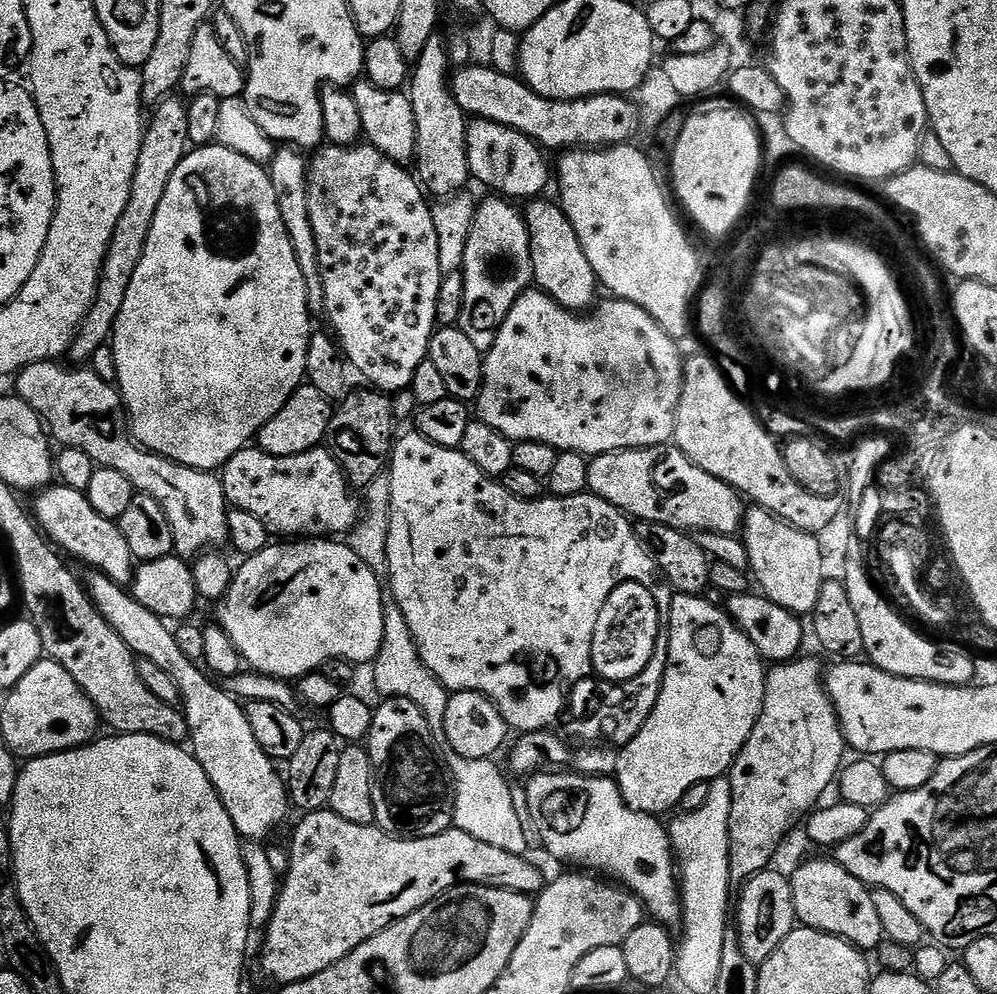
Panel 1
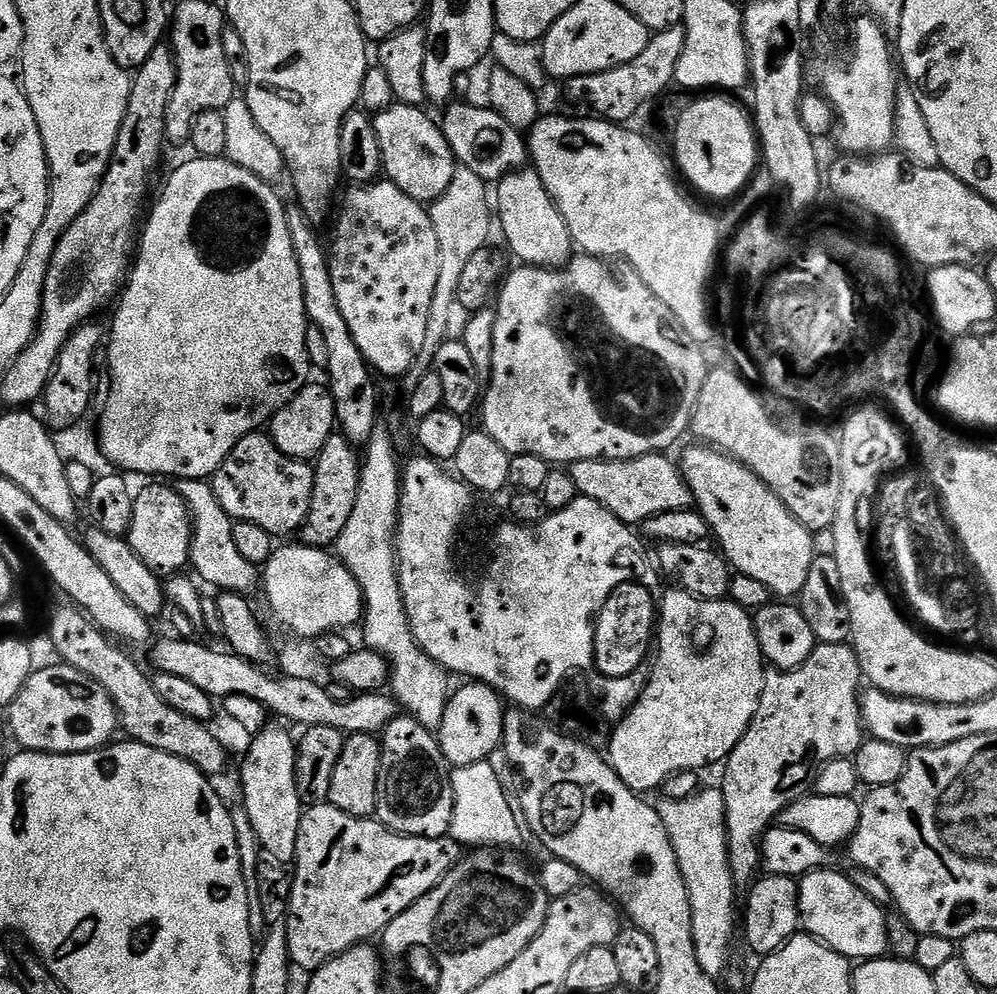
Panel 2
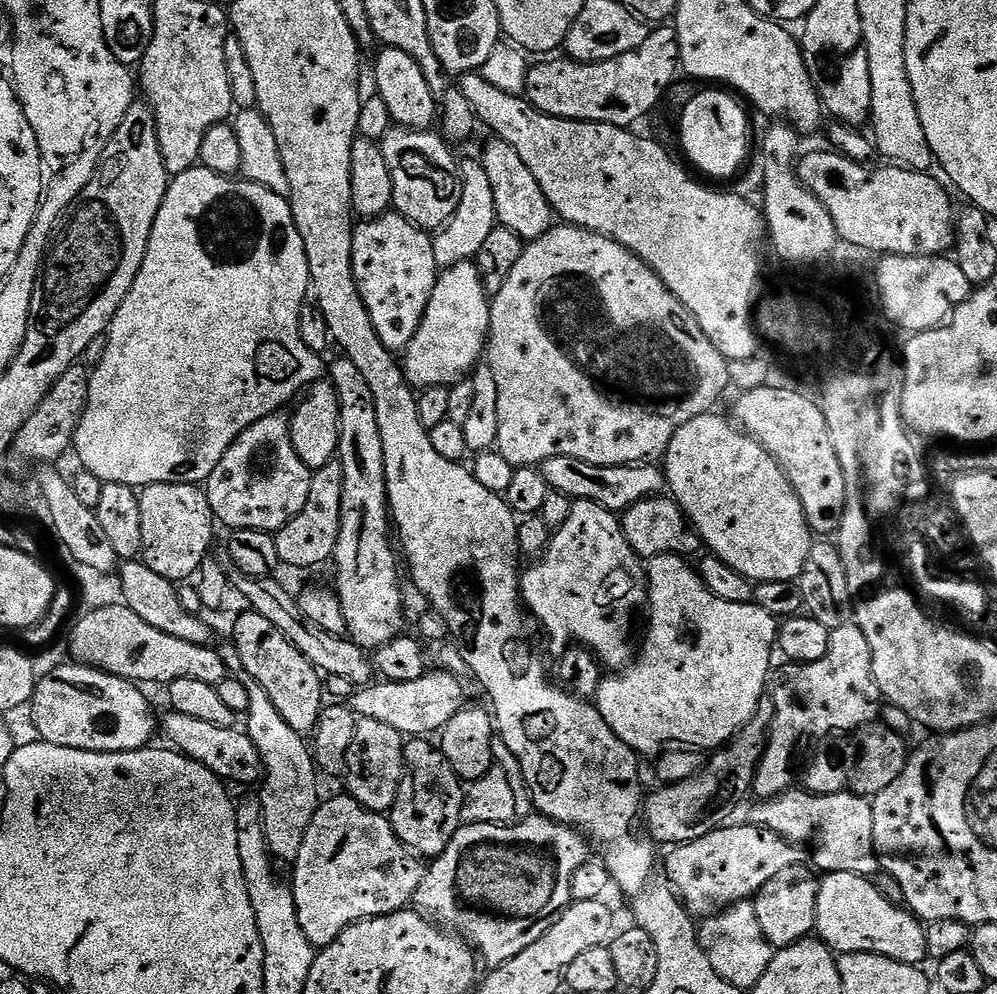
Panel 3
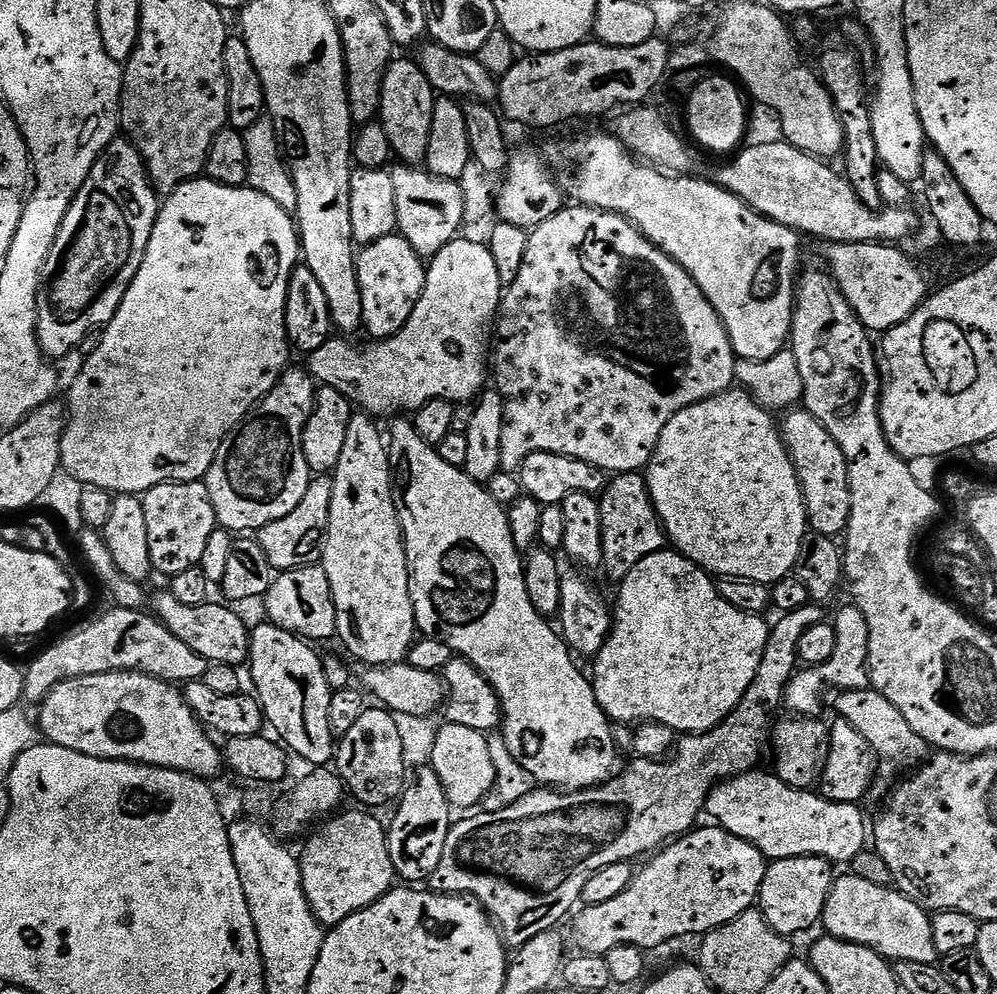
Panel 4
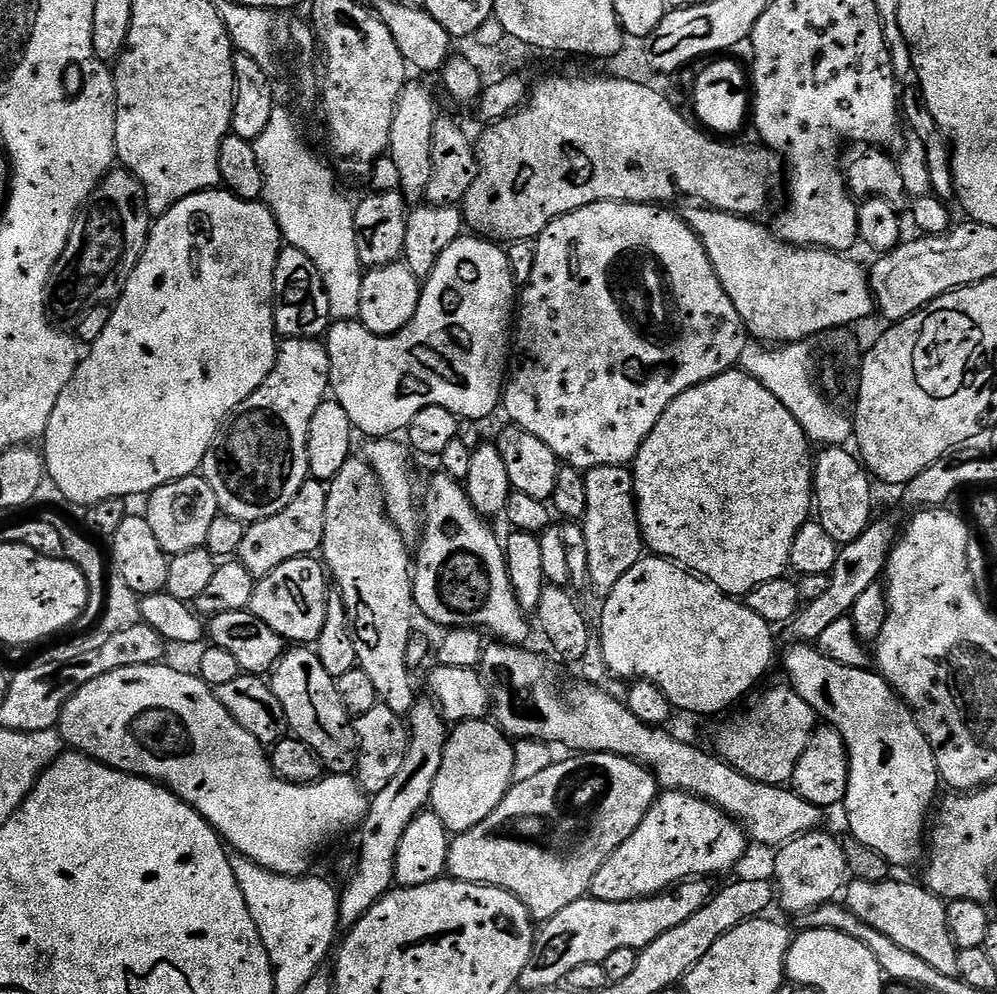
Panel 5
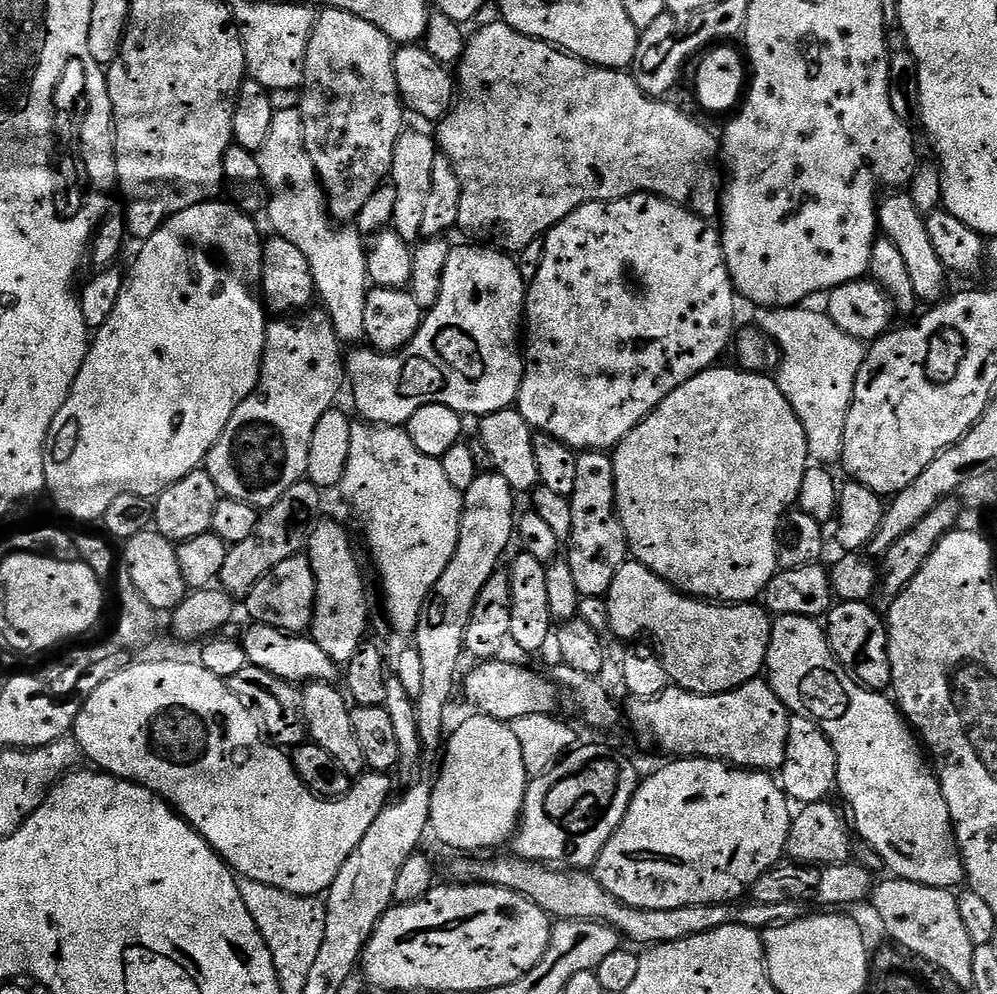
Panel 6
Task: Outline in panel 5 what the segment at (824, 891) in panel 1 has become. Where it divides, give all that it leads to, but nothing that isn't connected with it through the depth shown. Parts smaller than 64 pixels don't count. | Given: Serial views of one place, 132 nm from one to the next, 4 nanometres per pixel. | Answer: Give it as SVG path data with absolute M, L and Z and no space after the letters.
M895 878L882 882L852 880L846 889L846 903L851 912L866 922L866 926L874 926L874 930L898 942L898 946L910 950L910 954L918 954L918 958L930 962L938 974L958 976L958 949L946 926L945 901L916 884L899 884Z

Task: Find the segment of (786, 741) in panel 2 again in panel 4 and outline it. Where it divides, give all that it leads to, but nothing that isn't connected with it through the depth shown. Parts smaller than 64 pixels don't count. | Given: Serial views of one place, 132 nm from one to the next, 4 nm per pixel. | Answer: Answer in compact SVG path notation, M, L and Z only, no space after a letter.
M855 603L848 605L834 617L836 626L836 646L830 662L805 667L797 671L792 677L790 686L784 692L784 704L793 713L801 716L811 716L819 713L819 708L824 704L824 695L828 688L836 688L840 692L864 690L869 687L868 659L870 658L870 626L866 614L856 607Z

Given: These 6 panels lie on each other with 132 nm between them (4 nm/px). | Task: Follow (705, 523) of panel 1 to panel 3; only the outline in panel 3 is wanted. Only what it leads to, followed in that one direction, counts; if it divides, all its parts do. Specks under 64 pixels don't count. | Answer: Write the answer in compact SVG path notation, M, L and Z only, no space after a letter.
M559 456L546 458L538 467L551 491L566 494L573 502L589 500L617 514L622 514L630 506L634 506L634 502L642 502L648 496L661 495L666 488L663 471L652 462L594 466L590 462L582 462L582 458Z

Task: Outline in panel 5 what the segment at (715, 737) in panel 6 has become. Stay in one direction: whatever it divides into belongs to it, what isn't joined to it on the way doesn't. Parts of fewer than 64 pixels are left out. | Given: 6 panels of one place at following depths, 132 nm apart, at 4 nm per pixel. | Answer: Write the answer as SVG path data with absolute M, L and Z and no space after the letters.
M790 686L783 687L762 693L745 712L729 715L729 720L716 732L715 755L759 784L787 785L798 766L798 758L802 758L802 750L806 750L818 727L815 710L806 706Z

